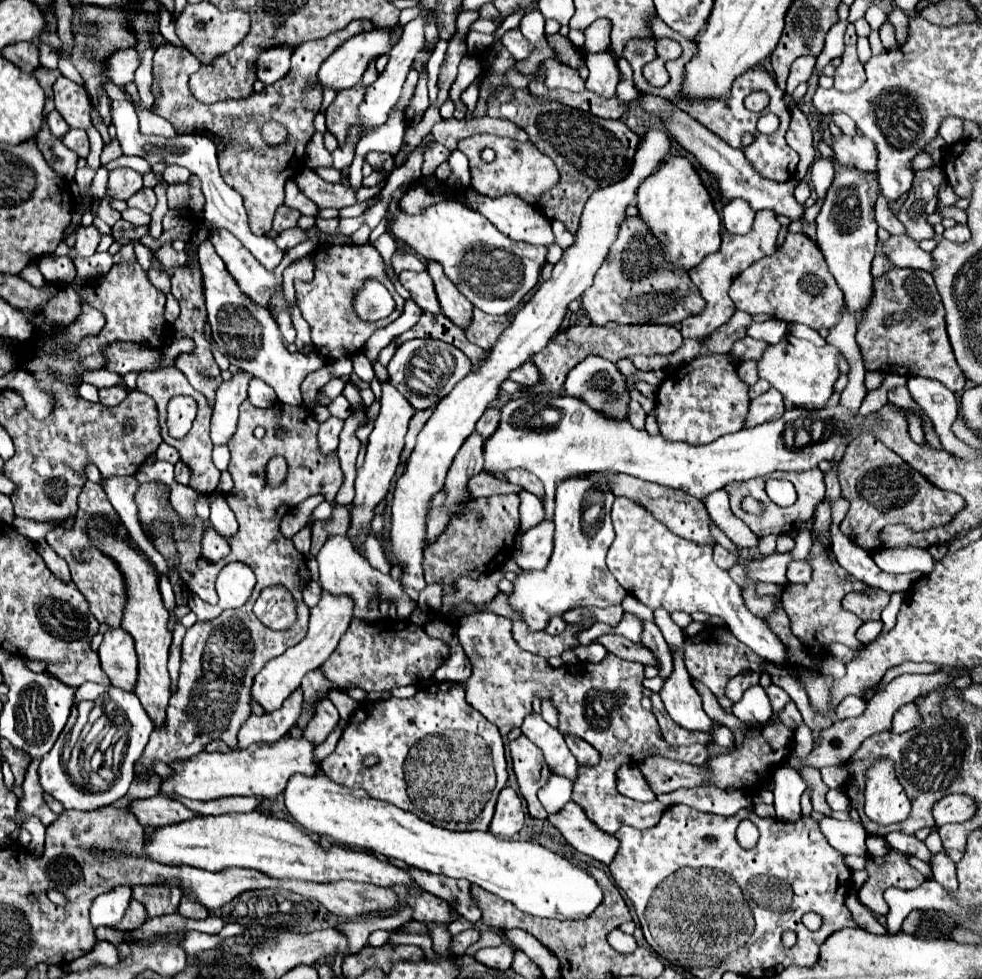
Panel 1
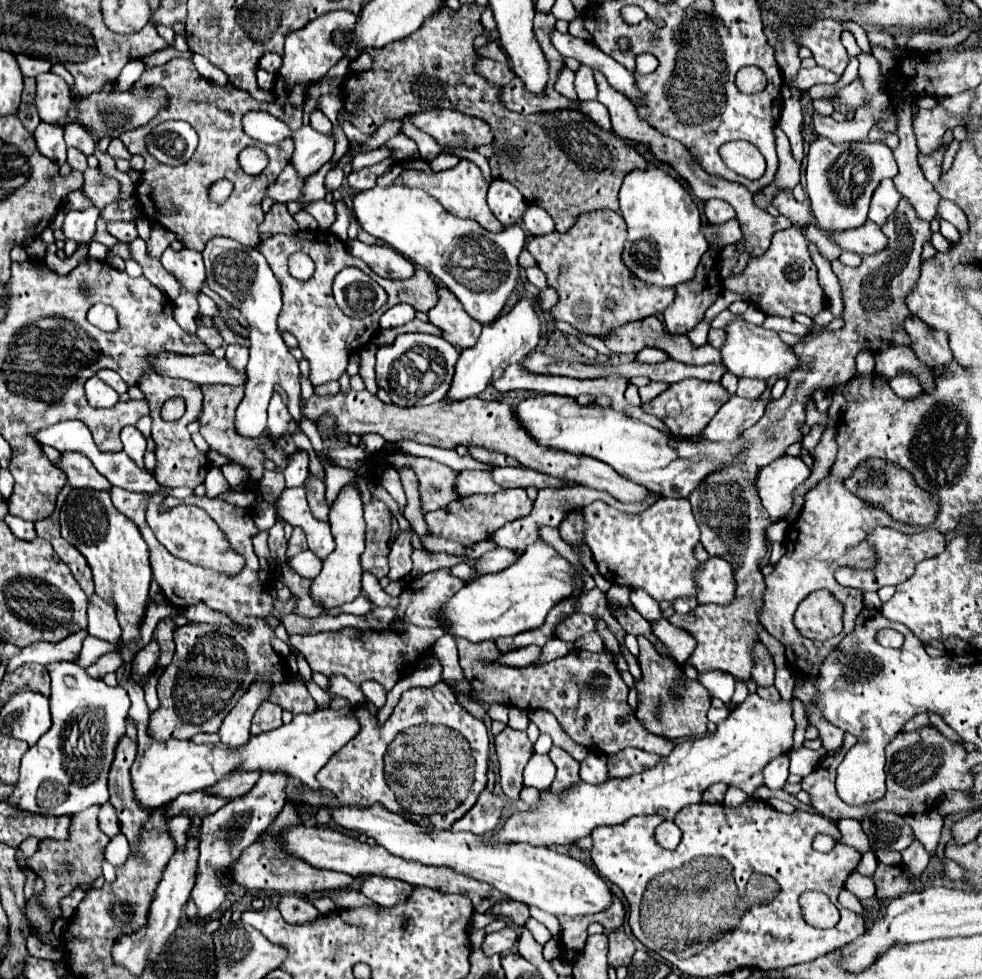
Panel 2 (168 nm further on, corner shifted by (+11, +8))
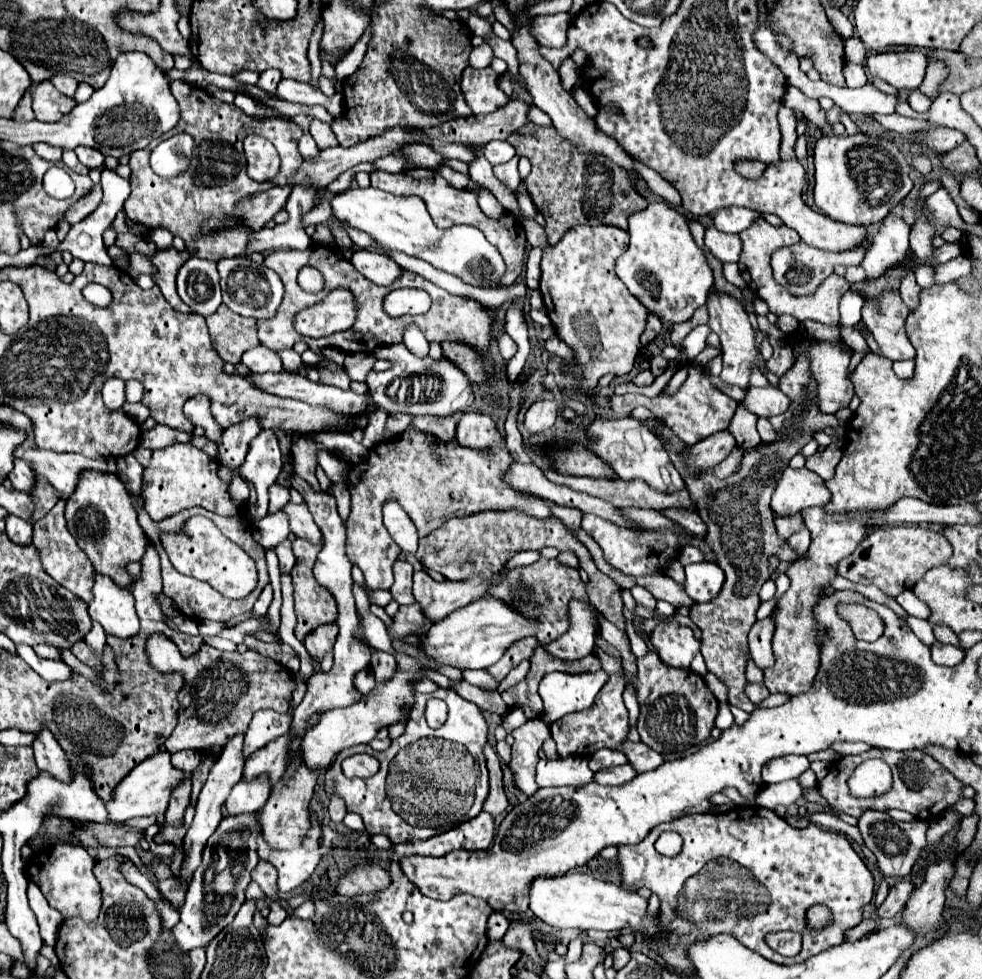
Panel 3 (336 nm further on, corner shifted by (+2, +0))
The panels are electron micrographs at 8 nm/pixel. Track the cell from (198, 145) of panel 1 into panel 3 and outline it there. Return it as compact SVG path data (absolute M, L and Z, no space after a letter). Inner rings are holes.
M177 133L159 143L159 153L151 155L151 167L161 177L179 177L191 165L195 139L189 133Z

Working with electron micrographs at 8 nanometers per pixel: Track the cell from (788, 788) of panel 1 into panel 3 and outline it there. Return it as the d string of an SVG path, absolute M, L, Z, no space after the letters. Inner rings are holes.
M791 755L791 757L779 757L775 761L769 761L763 767L763 781L767 785L797 779L803 771L809 769L809 759L803 755Z

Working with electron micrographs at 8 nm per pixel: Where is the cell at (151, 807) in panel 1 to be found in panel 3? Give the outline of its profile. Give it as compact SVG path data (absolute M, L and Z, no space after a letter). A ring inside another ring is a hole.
M265 775L255 779L255 781L239 781L233 787L231 795L227 797L225 807L231 815L261 811L269 793L271 793L271 785L269 785Z

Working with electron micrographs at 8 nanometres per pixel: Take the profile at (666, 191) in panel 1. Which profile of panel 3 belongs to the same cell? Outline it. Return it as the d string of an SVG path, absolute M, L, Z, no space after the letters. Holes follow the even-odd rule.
M651 201L645 209L629 217L631 245L617 259L617 275L627 289L655 315L669 323L687 321L693 311L705 305L713 287L713 271L703 249L695 243L689 219L675 211L667 201Z

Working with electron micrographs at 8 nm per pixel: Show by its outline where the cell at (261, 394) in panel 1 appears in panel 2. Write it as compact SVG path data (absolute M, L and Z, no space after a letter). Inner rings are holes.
M218 237L206 245L202 251L204 263L206 263L206 283L208 287L220 295L230 307L238 309L252 325L250 329L250 361L248 361L248 381L244 385L246 393L240 401L234 417L234 429L242 437L258 439L266 427L266 409L268 401L272 397L274 383L280 383L284 391L288 393L288 409L296 423L302 421L302 411L298 407L298 391L300 391L300 369L298 361L290 355L286 343L282 341L276 319L282 309L282 295L280 285L266 263L266 259L250 247L238 245L236 241L230 241L226 237Z

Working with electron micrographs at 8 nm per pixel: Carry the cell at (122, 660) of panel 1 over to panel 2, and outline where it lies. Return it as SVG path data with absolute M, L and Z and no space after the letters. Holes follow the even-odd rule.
M98 595L88 599L88 633L110 643L120 639L116 605L112 601L100 599Z

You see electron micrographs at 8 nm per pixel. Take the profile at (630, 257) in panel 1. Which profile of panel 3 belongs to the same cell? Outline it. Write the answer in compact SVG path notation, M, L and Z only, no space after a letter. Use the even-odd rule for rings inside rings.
M483 155L469 163L469 177L477 185L489 189L499 199L499 203L521 221L527 233L527 241L533 247L543 249L541 293L545 309L553 321L557 335L579 353L579 369L575 371L575 375L583 375L579 391L585 395L593 395L593 389L603 375L629 373L637 357L633 353L639 353L641 349L639 337L645 331L649 317L649 309L643 307L643 303L629 293L629 289L615 273L615 261L627 251L629 233L611 225L577 225L569 229L557 245L549 245L541 225L521 219L515 193L511 193L495 179L491 163Z

